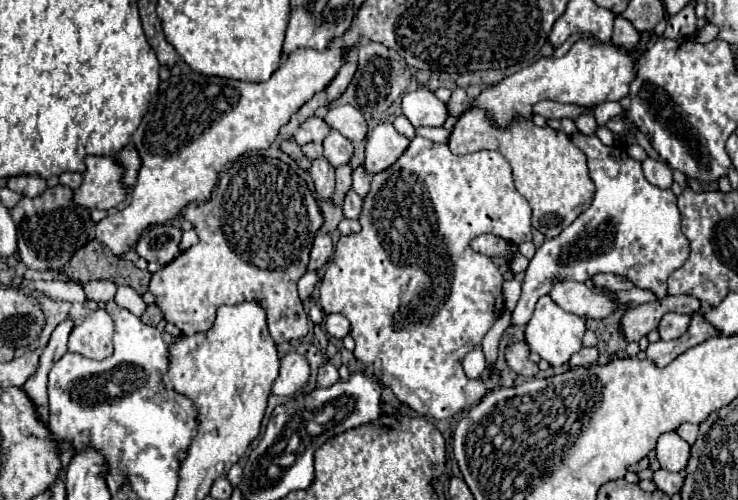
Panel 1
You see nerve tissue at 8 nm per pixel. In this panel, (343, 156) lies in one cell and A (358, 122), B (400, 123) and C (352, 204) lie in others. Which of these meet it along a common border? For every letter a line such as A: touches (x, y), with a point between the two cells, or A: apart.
A: touches (342, 134)
B: apart
C: apart

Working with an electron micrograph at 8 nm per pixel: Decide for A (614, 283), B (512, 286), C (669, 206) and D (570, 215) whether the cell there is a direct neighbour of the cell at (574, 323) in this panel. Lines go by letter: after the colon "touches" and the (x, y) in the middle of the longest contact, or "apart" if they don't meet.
A: apart
B: apart
C: touches (535, 308)
D: apart

